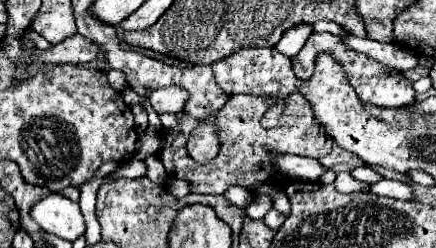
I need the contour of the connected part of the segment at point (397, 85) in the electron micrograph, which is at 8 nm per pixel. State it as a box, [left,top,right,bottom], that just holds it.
[291,33,415,109]

